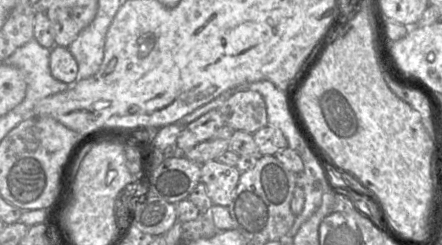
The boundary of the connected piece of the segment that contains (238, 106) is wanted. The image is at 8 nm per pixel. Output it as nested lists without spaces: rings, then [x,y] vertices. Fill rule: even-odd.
[[[234,90],[226,102],[217,109],[223,115],[225,124],[234,130],[255,133],[269,124],[265,100],[255,90]]]

